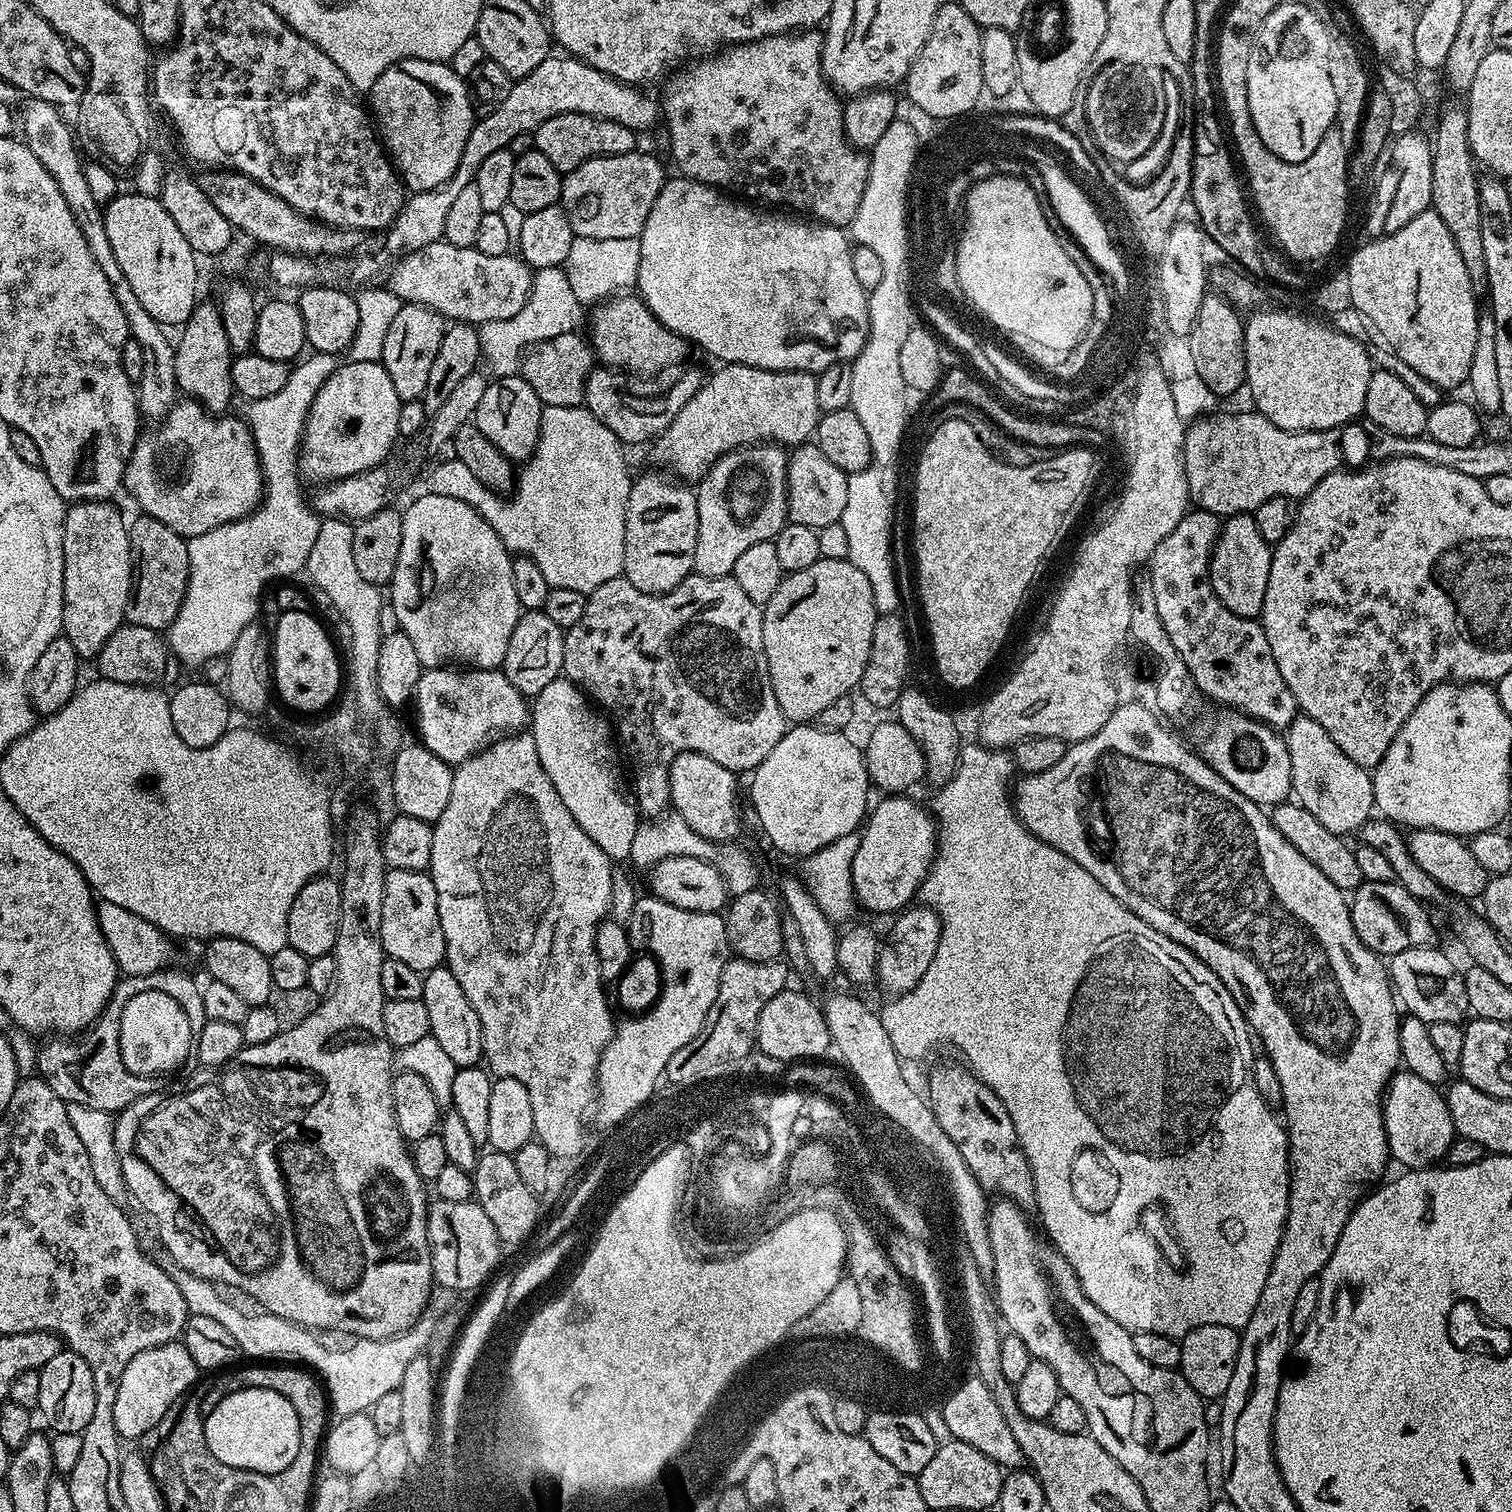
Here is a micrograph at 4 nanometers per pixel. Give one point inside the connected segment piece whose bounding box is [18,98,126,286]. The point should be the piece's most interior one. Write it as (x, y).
(51, 140)

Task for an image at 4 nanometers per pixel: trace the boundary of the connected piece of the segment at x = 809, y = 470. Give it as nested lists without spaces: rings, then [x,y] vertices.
[[[805,442],[791,449],[788,457],[788,518],[791,523],[819,530],[840,522],[842,510],[846,510],[849,473],[838,470],[815,442]]]

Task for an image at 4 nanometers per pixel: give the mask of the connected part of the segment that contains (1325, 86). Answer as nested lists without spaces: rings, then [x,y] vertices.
[[[1282,2],[1274,10],[1270,10],[1268,17],[1259,21],[1256,28],[1256,37],[1254,38],[1254,46],[1250,54],[1250,67],[1246,70],[1246,98],[1250,102],[1250,118],[1254,122],[1254,126],[1258,130],[1258,138],[1262,138],[1262,142],[1266,142],[1266,146],[1274,154],[1278,154],[1278,158],[1282,158],[1286,162],[1302,162],[1304,159],[1314,154],[1314,150],[1318,150],[1318,142],[1322,142],[1322,138],[1326,135],[1336,123],[1336,107],[1337,99],[1334,96],[1333,83],[1330,82],[1329,67],[1327,58],[1329,57],[1329,39],[1327,38],[1327,26],[1325,17],[1314,9],[1307,8],[1304,4],[1288,4]]]

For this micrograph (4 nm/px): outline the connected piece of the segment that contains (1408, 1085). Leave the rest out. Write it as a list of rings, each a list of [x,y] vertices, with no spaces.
[[[1407,1070],[1397,1071],[1392,1081],[1388,1083],[1388,1091],[1384,1093],[1384,1125],[1389,1157],[1395,1163],[1397,1160],[1398,1163],[1404,1164],[1400,1166],[1408,1170],[1439,1165],[1443,1161],[1440,1159],[1447,1154],[1448,1147],[1456,1136],[1445,1093],[1437,1085],[1425,1082],[1423,1078],[1418,1078],[1418,1074]]]

